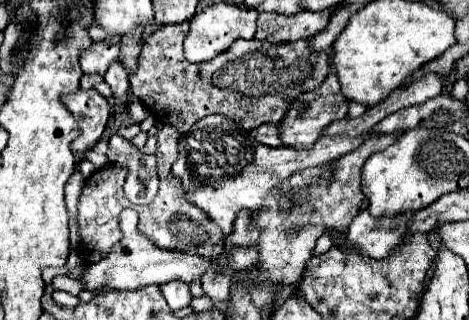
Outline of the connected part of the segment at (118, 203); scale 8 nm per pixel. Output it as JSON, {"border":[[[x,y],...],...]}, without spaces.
{"border":[[[109,164],[101,170],[95,170],[85,180],[85,188],[83,188],[83,194],[81,194],[79,206],[77,206],[77,210],[79,210],[77,222],[79,222],[79,230],[81,230],[81,238],[83,238],[83,244],[79,246],[77,254],[81,256],[81,260],[85,264],[103,260],[103,256],[107,256],[107,252],[111,252],[113,244],[121,240],[119,214],[121,214],[121,210],[133,206],[123,194],[125,176],[127,176],[125,168],[121,168],[117,164]]]}

